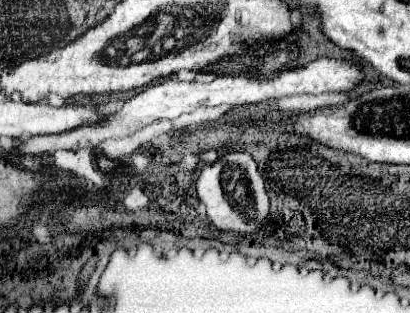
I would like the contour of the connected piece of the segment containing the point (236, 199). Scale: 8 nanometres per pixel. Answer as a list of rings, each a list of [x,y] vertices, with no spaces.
[[[215,161],[203,165],[195,181],[197,199],[203,205],[207,217],[219,231],[233,231],[239,235],[255,237],[269,217],[269,195],[265,189],[265,175],[257,163],[227,163]]]

